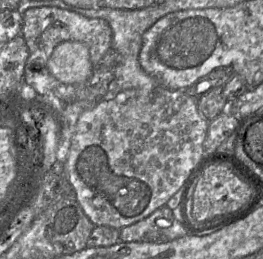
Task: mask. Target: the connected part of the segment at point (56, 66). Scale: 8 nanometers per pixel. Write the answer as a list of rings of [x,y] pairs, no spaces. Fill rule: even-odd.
[[[81,41],[58,44],[48,59],[48,70],[64,84],[87,83],[94,72],[88,46]]]

